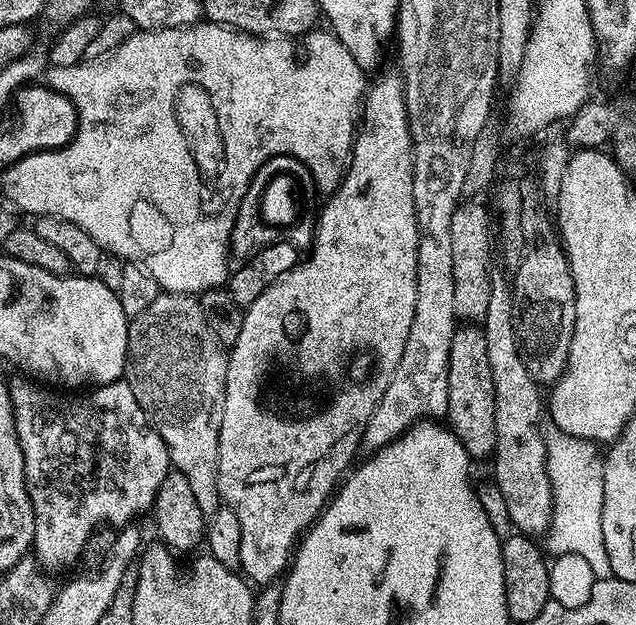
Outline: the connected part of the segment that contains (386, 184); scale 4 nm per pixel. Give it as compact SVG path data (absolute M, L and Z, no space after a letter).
M400 74L381 75L374 83L372 80L368 84L363 100L363 122L354 138L351 158L346 166L341 185L324 202L325 208L322 206L316 216L315 234L311 250L308 252L309 260L306 263L298 262L287 273L278 275L270 282L267 289L263 289L263 293L259 293L259 297L255 297L250 307L244 308L243 329L239 329L239 337L227 355L229 364L225 382L225 408L223 425L219 429L219 493L222 504L233 510L235 517L239 517L240 570L245 571L247 578L254 579L249 581L257 585L276 584L286 574L303 532L324 511L335 488L342 482L343 476L350 470L354 460L358 458L361 435L365 431L371 413L383 397L385 386L389 384L399 365L399 357L403 357L403 345L407 345L407 333L411 333L411 321L415 317L417 250L421 234L417 232L413 142L405 108L405 85L401 82Z

